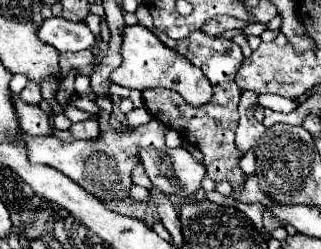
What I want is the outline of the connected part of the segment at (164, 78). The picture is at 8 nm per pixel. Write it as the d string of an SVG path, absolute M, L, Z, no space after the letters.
M141 24L127 26L123 30L121 54L123 54L123 64L111 74L111 82L115 82L119 86L125 86L129 90L139 90L139 92L143 92L147 88L157 88L157 86L171 88L171 90L177 90L179 94L183 94L183 98L191 106L205 104L213 94L211 84L207 82L205 74L197 66L191 66L191 62L185 56L167 48L153 32L149 32Z

